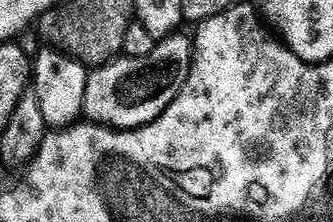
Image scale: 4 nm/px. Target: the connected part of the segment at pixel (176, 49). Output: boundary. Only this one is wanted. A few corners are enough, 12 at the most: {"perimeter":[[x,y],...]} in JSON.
{"perimeter":[[185,33],[89,71],[87,123],[139,130],[190,71]]}

